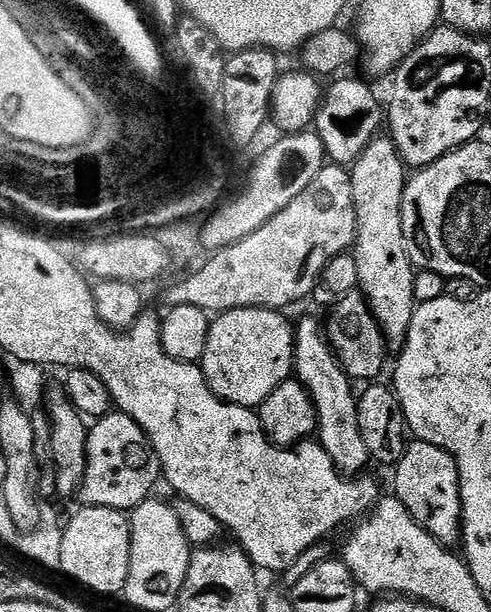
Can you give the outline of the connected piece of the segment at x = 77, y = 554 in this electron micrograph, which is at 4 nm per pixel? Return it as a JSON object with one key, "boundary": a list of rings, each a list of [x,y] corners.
{"boundary":[[[94,505],[78,510],[64,526],[59,568],[97,593],[120,594],[127,583],[131,559],[129,517],[122,510]]]}

